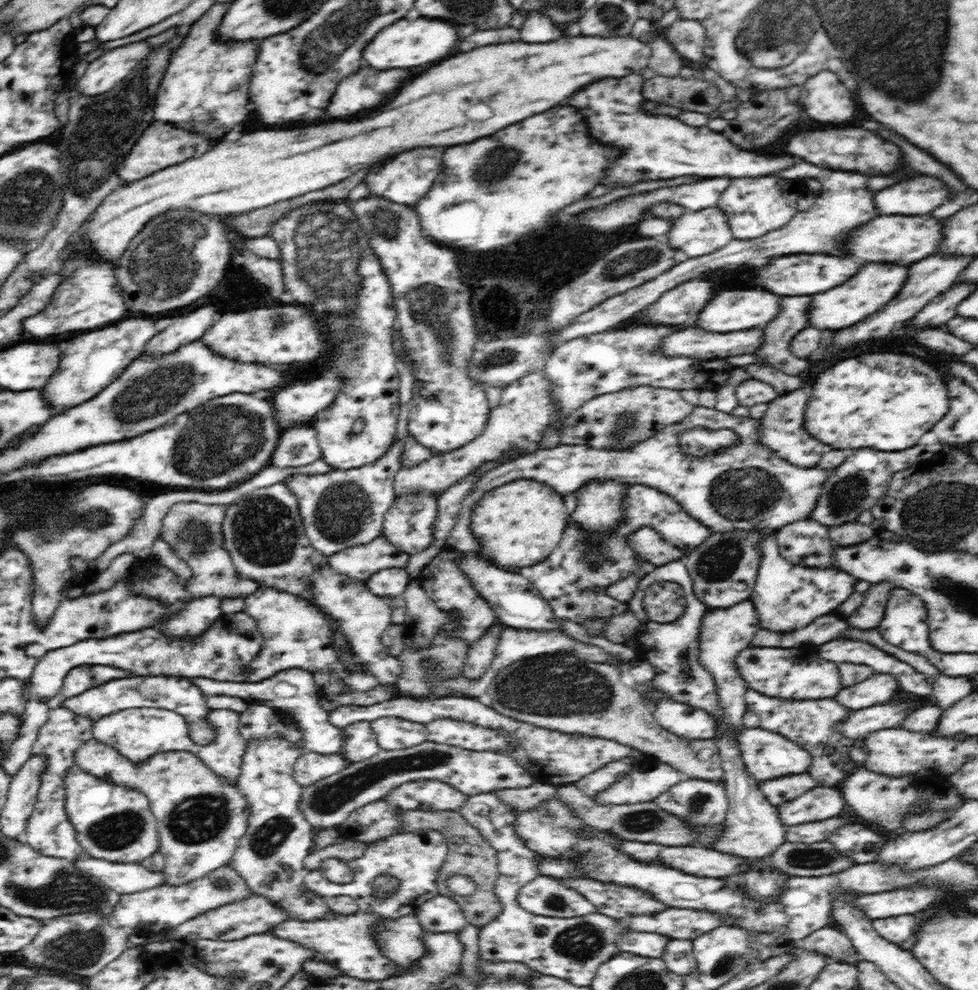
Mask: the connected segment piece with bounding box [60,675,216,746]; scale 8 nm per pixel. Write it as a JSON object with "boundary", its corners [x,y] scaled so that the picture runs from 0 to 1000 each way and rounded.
{"boundary":[[[135,683],[117,686],[92,695],[80,703],[69,705],[61,714],[80,723],[89,723],[93,729],[98,729],[110,721],[137,715],[162,715],[186,722],[193,733],[193,744],[202,753],[211,754],[221,747],[221,736],[213,730],[214,716],[210,701],[194,686],[183,683]]]}

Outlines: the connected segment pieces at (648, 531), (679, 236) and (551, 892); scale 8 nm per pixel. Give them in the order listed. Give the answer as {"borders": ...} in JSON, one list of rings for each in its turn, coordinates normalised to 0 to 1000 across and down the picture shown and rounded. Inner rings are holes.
{"borders":[[[[654,532],[646,537],[641,551],[648,554],[652,562],[671,573],[688,567],[695,567],[696,564],[708,560],[712,556],[711,553],[695,557],[695,554],[684,551],[677,544],[677,541],[673,541],[673,537],[669,536],[667,532]]],[[[733,207],[714,214],[701,213],[688,223],[681,239],[687,251],[706,261],[732,255],[751,241],[743,218]]],[[[554,883],[536,893],[530,903],[531,915],[549,925],[581,928],[611,921],[605,911],[577,895],[574,888]]]]}

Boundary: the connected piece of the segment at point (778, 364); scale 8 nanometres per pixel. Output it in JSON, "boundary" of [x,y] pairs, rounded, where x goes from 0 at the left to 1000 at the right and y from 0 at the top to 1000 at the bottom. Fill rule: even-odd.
{"boundary":[[[802,299],[798,303],[796,319],[779,328],[780,344],[769,356],[775,359],[775,367],[788,368],[793,374],[810,380],[822,374],[822,364],[814,364],[808,354],[810,339],[826,329],[824,313],[828,303],[828,299]]]}

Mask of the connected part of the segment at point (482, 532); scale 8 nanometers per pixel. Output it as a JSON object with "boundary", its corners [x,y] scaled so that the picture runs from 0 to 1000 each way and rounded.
{"boundary":[[[533,484],[527,487],[504,494],[493,501],[482,517],[483,539],[490,546],[490,554],[497,563],[505,567],[509,574],[536,574],[536,572],[546,572],[564,560],[564,556],[570,554],[577,534],[583,525],[581,511],[577,509],[575,501],[569,498],[564,492],[546,485]]]}

